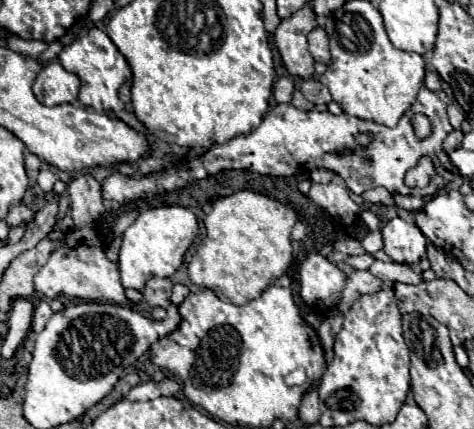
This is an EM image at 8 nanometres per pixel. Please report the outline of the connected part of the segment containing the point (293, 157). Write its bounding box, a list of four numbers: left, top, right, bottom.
[102,87,458,201]

